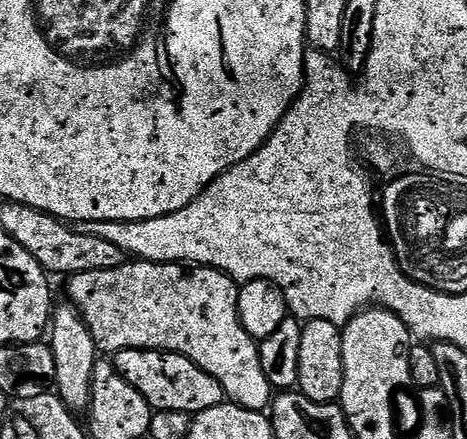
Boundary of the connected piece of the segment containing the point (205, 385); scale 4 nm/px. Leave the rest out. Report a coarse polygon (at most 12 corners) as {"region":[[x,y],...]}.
{"region":[[123,348],[118,374],[157,412],[225,403],[220,383],[177,352]]}

